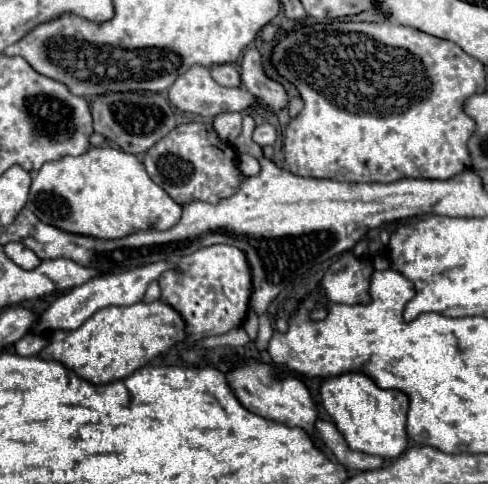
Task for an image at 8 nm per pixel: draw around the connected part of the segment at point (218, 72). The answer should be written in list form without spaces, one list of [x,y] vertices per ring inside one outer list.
[[[220,64],[220,66],[210,66],[210,74],[212,78],[220,84],[220,86],[240,86],[240,74],[232,64]]]

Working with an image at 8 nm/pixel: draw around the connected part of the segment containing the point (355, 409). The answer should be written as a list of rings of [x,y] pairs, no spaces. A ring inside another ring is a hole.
[[[344,372],[338,376],[322,378],[320,398],[326,412],[332,416],[332,422],[346,438],[352,450],[382,458],[398,458],[406,446],[406,412],[408,396],[402,390],[384,390],[362,372]]]

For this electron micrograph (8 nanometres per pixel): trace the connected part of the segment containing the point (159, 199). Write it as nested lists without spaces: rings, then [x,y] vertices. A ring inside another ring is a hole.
[[[112,146],[92,148],[82,156],[66,156],[56,162],[46,162],[30,186],[30,196],[26,204],[38,220],[44,224],[62,228],[64,232],[74,232],[82,236],[98,236],[98,240],[118,240],[118,236],[130,236],[130,232],[140,232],[146,228],[166,230],[178,224],[182,218],[182,206],[176,204],[158,184],[150,180],[144,166],[134,154],[122,152]]]

